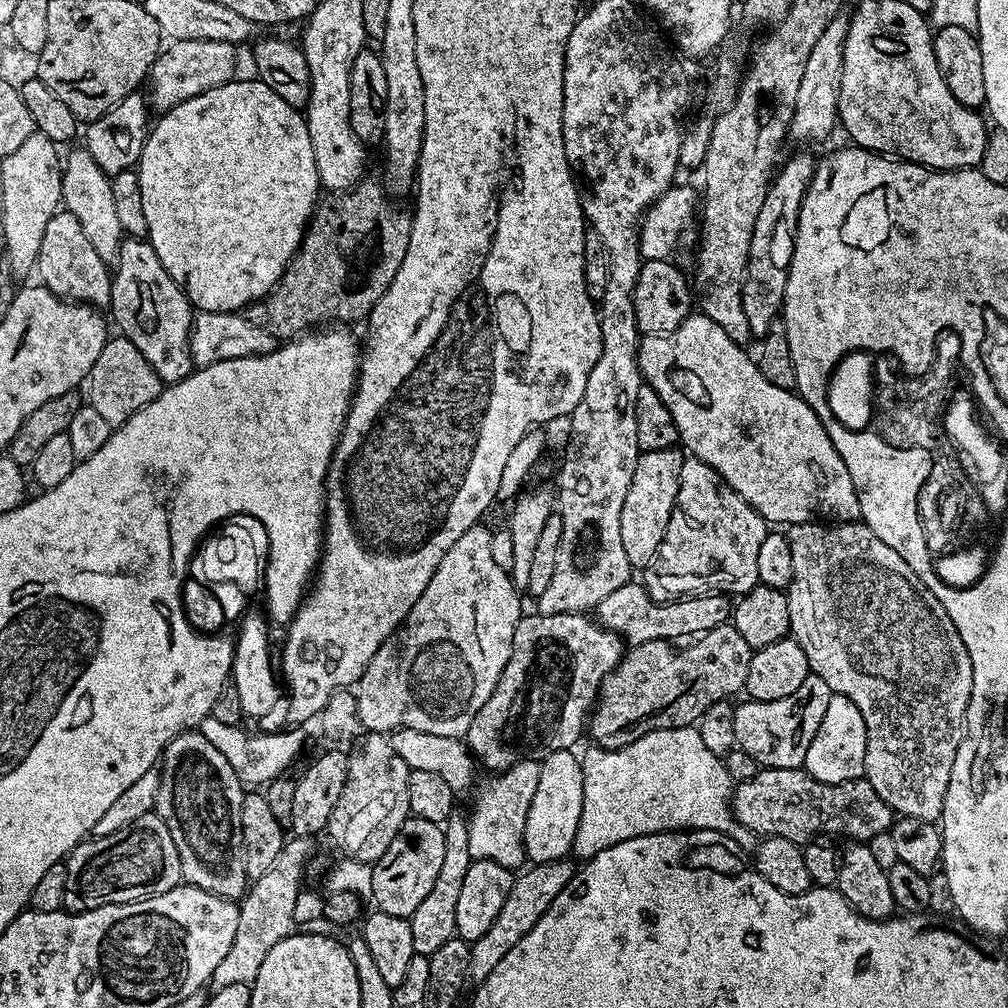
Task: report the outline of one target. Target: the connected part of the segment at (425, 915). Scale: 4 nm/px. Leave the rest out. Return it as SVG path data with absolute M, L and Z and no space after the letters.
M453 814L448 823L443 825L446 851L442 854L442 867L438 870L438 878L434 878L434 886L430 886L430 894L422 898L418 910L408 920L410 934L414 934L414 950L418 956L432 956L442 942L456 936L456 919L454 913L458 907L458 893L462 890L462 881L466 879L466 870L472 865L470 854L470 830L468 821L460 814Z

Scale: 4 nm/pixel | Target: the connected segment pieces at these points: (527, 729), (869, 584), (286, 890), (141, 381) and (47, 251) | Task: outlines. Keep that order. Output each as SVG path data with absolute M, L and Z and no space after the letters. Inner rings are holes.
M567 612L566 614L539 614L521 615L518 626L514 630L514 642L510 650L510 658L506 662L506 666L502 670L502 674L498 678L498 686L494 686L494 694L490 694L490 698L486 698L486 706L482 706L482 710L478 710L478 714L474 714L474 722L470 722L470 730L466 737L469 752L477 761L482 762L489 768L489 773L499 774L504 769L509 768L512 764L517 764L520 760L531 760L533 758L543 758L548 753L554 751L562 751L571 749L575 740L585 735L586 725L590 719L590 713L597 703L600 695L600 687L604 681L604 677L612 672L618 666L618 662L623 659L626 651L625 641L617 632L611 632L610 629L604 628L591 615L582 612Z
M813 522L811 524L794 524L787 529L790 546L790 562L792 563L792 581L786 589L790 606L790 636L797 640L806 650L806 658L811 675L822 678L826 686L838 696L850 698L854 706L862 714L862 722L866 722L866 762L863 779L878 790L878 798L892 807L893 813L909 816L919 820L939 821L944 814L946 802L946 786L950 786L950 770L954 766L954 754L964 737L966 710L970 706L970 694L974 674L970 654L966 654L966 642L958 634L954 622L950 622L950 614L946 614L946 606L934 598L932 591L918 578L915 567L907 564L898 554L898 550L890 550L878 534L874 534L863 522Z
M292 836L285 839L282 854L274 858L274 866L262 874L262 878L251 881L239 901L238 930L234 934L234 942L230 942L230 950L226 950L226 958L214 966L214 974L210 981L213 989L235 984L251 984L258 978L258 969L266 959L266 954L282 942L282 938L293 935L292 919L296 916L296 903L300 900L300 879L304 876L304 863L312 852L313 841L307 836Z
M116 334L109 338L106 346L102 346L102 354L98 354L98 362L94 362L90 370L86 381L86 400L91 408L102 414L102 418L106 418L106 422L115 426L125 424L131 416L138 414L138 410L142 410L142 406L150 406L150 402L158 398L161 387L162 382L158 374L154 374L154 366L142 358L138 346Z
M61 210L50 218L38 251L35 271L40 274L39 283L54 295L67 298L77 304L90 304L97 310L104 310L112 302L112 272L109 265L90 246L90 238L82 230L78 218L67 210Z

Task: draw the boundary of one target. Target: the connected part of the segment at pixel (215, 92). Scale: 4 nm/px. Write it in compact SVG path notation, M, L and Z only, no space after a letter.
M234 78L229 84L206 90L163 113L159 117L160 121L151 125L146 142L142 146L138 165L142 186L142 212L146 214L148 227L146 239L152 245L154 254L158 254L166 274L170 274L170 278L174 278L177 286L188 295L193 309L202 312L240 312L254 301L268 295L284 279L284 269L288 267L300 248L300 243L304 241L308 221L312 219L322 195L318 166L314 162L314 146L310 146L310 130L305 113L278 98L278 94L274 94L274 90L270 90L270 86L266 86L258 78L240 79Z

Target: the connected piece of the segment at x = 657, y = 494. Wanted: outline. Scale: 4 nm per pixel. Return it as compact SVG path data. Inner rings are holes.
M679 447L640 453L634 466L634 478L630 478L630 490L626 490L626 502L622 502L622 546L633 569L643 569L662 546L666 526L678 498L685 459L685 453Z

